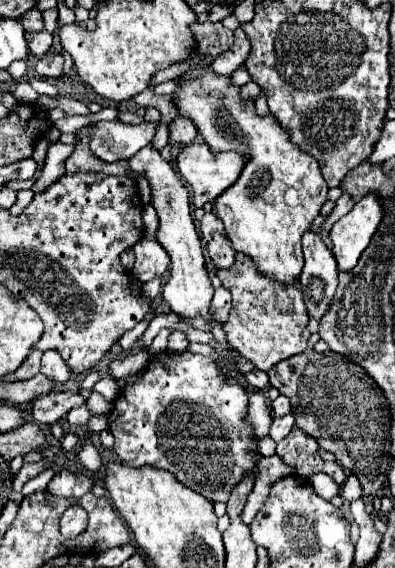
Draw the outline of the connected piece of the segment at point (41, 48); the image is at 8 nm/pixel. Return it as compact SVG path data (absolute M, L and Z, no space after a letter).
M42 30L42 32L28 32L26 40L28 40L30 52L34 56L38 56L38 58L44 56L50 50L50 46L52 46L52 34L48 34L46 30Z

